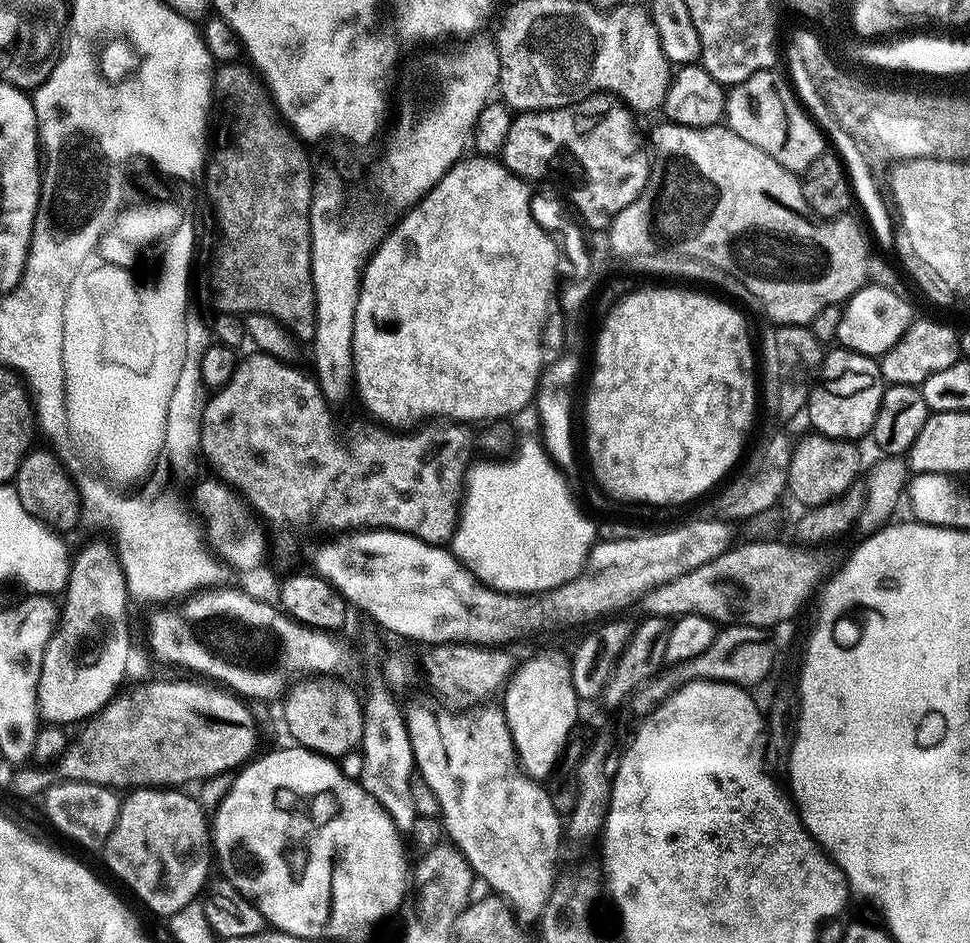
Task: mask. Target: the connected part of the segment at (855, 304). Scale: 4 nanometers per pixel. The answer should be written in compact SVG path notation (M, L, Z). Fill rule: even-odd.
M868 282L860 288L843 305L836 331L839 347L849 348L863 356L879 358L884 355L906 330L914 319L912 308L903 300L903 295L894 290L886 290L882 286Z

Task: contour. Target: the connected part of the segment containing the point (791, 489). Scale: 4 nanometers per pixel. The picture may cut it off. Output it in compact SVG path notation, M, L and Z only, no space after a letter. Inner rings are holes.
M819 434L804 436L795 441L788 457L786 469L786 492L805 509L817 508L826 502L836 500L844 491L857 483L860 472L860 452L851 440L839 440Z

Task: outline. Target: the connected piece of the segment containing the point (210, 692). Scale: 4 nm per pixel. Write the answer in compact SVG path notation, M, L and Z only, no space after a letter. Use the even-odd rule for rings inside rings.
M152 680L149 684L136 684L133 688L125 687L117 692L103 710L79 729L81 732L77 736L71 737L68 749L55 761L54 769L60 775L57 777L61 781L90 782L113 790L180 790L188 786L184 784L212 780L223 772L232 774L243 768L257 755L256 743L260 740L256 733L256 720L251 710L244 705L247 703L223 687L192 680Z

